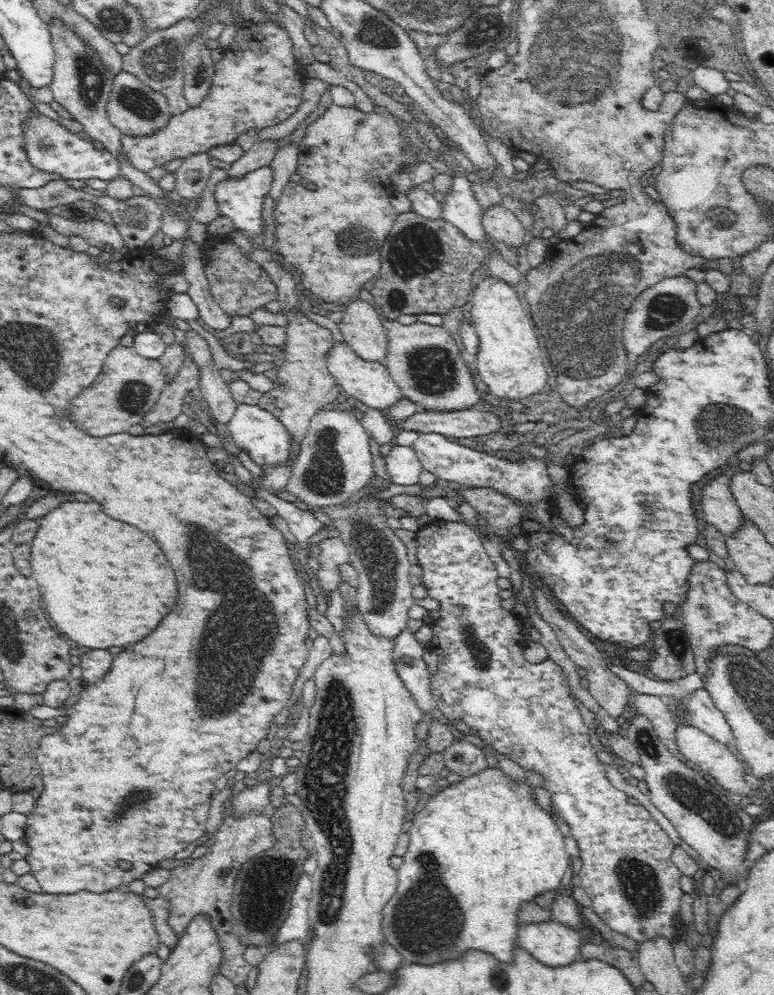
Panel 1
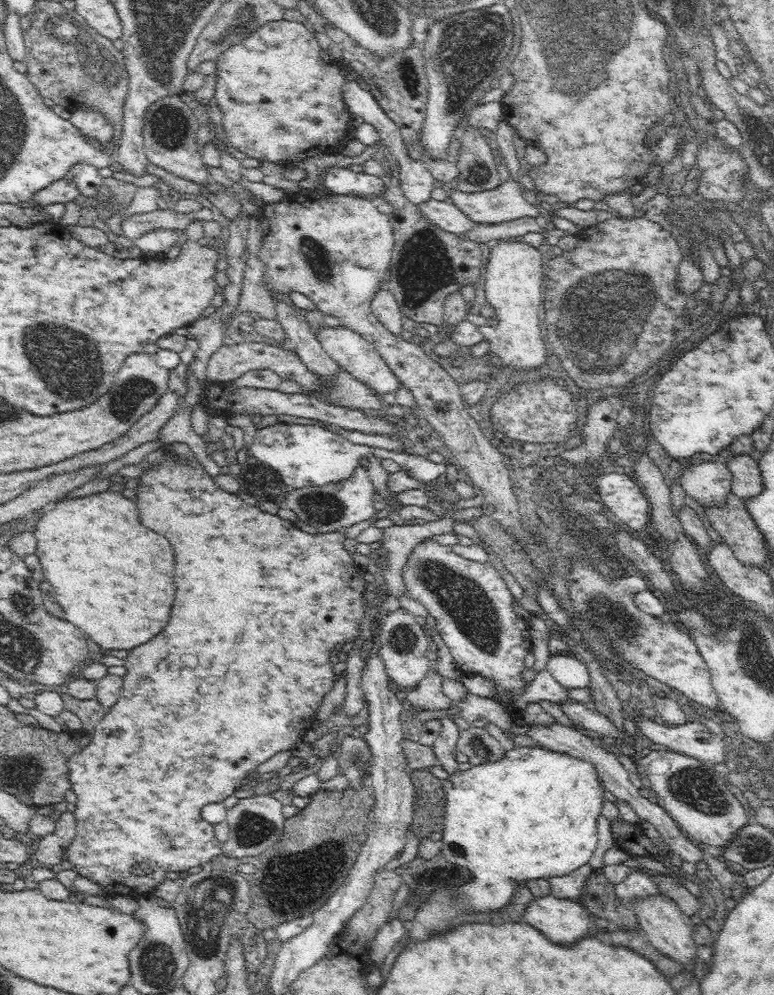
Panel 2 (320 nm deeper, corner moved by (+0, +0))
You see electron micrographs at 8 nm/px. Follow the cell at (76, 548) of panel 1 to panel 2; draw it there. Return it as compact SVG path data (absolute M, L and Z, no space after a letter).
M117 491L59 499L37 520L33 531L37 538L36 555L45 580L54 586L56 600L64 608L66 619L103 649L130 650L152 640L168 622L174 602L174 552L170 542L138 524L134 500Z

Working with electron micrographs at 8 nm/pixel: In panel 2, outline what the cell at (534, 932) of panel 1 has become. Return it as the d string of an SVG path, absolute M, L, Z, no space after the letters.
M551 893L534 897L523 915L528 924L558 944L572 944L589 934L592 920L590 912L578 900L558 898Z

